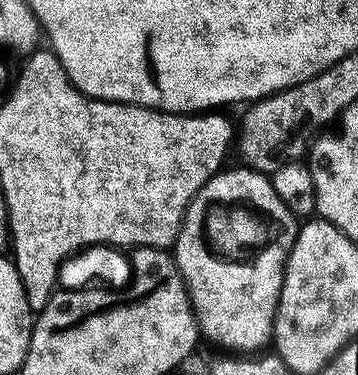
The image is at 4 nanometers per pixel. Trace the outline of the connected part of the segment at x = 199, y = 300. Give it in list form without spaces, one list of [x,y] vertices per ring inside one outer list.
[[[242,169],[220,170],[195,193],[173,243],[175,264],[187,285],[200,335],[221,346],[228,346],[231,352],[249,352],[266,347],[263,345],[272,341],[271,325],[279,303],[283,266],[287,263],[287,254],[297,233],[297,219],[274,191],[270,177],[257,170]]]

